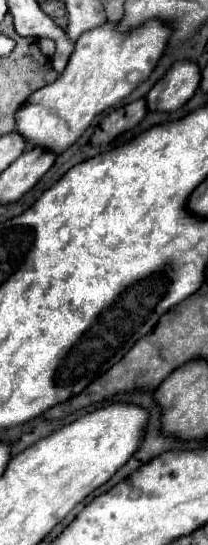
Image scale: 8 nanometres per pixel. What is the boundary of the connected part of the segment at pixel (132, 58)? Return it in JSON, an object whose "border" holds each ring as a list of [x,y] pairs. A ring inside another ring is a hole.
{"border":[[[153,18],[129,30],[121,30],[117,24],[101,24],[87,30],[77,40],[75,50],[59,78],[33,92],[21,106],[17,112],[17,132],[23,134],[33,146],[45,146],[55,154],[65,152],[89,128],[97,114],[113,108],[149,78],[167,48],[171,34],[173,28],[169,28],[169,24]]]}

